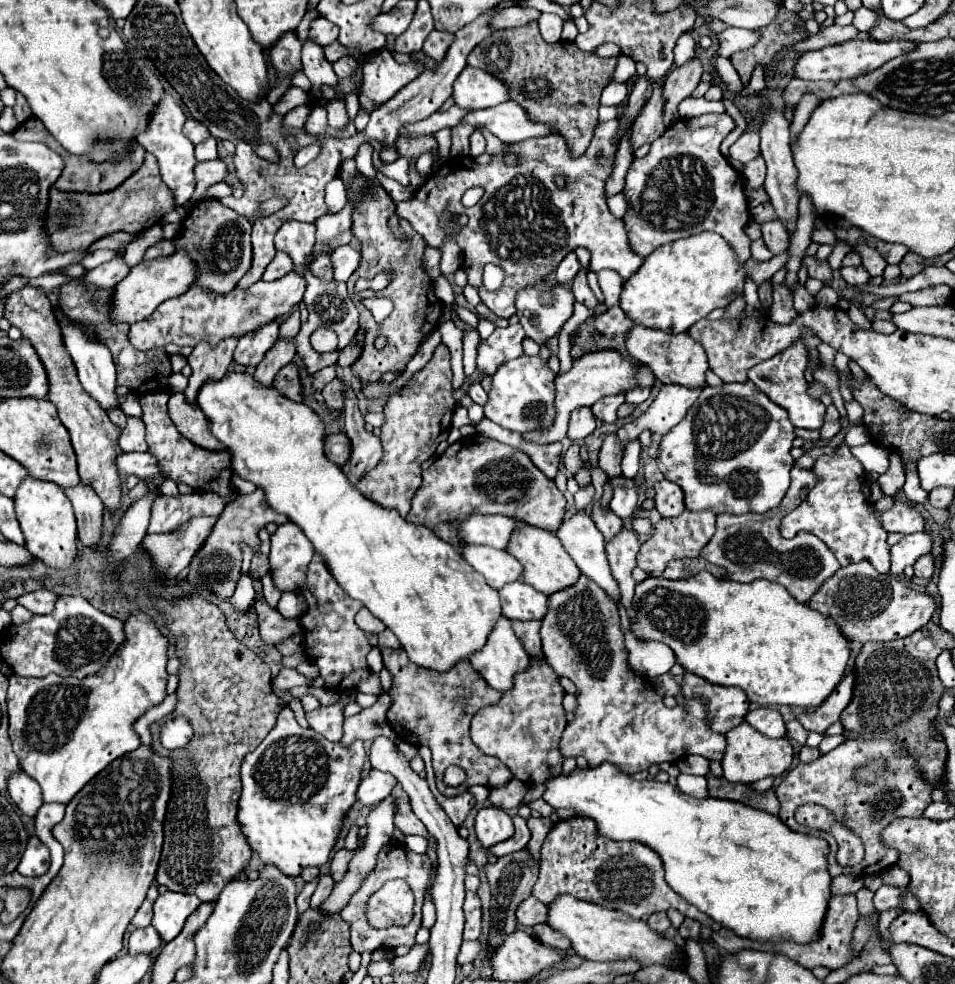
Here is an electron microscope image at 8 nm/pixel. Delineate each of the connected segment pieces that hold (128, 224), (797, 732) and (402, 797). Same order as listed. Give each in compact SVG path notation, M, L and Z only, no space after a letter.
M147 154L145 164L129 176L119 188L105 194L65 194L55 186L51 188L47 228L51 228L51 244L57 252L87 250L95 240L113 234L141 234L153 224L157 224L167 212L175 208L175 200L167 184L159 176L159 166L155 156Z
M791 720L787 722L787 738L789 740L795 740L799 742L801 746L805 746L805 740L807 740L807 730L797 722L797 720Z
M395 786L391 792L399 802L397 802L397 814L395 814L395 826L403 832L403 834L417 834L423 838L431 838L431 834L427 832L427 828L423 826L423 822L411 812L411 804L407 800L407 794L403 794L403 788Z

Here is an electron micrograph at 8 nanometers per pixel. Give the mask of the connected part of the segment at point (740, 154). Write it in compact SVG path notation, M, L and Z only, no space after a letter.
M747 130L731 148L729 154L733 160L747 164L749 160L759 156L759 134L755 130Z

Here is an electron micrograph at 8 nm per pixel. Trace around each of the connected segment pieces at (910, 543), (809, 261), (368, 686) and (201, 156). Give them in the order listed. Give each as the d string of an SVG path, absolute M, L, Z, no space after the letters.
M915 532L903 536L901 542L897 542L891 548L891 574L899 576L905 566L913 566L919 560L919 556L929 554L931 548L933 538L927 532Z
M805 256L803 266L811 278L819 278L823 284L831 284L831 268L827 260L817 260L815 256Z
M371 672L371 674L369 674L369 678L361 680L361 682L357 684L357 688L355 688L355 690L365 692L365 694L375 694L375 696L379 696L379 694L383 692L381 682L379 682L379 674L377 674L377 672Z
M211 136L209 140L205 140L199 146L195 146L195 156L197 156L199 162L215 160L217 158L217 140Z

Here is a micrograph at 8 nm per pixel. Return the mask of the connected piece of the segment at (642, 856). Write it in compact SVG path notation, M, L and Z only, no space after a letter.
M583 816L557 822L541 848L541 870L539 880L533 886L533 896L543 904L551 904L561 894L621 910L637 920L661 910L677 908L683 916L709 924L709 918L703 912L669 888L663 878L663 860L659 854L641 842L607 840L595 832L595 820Z

